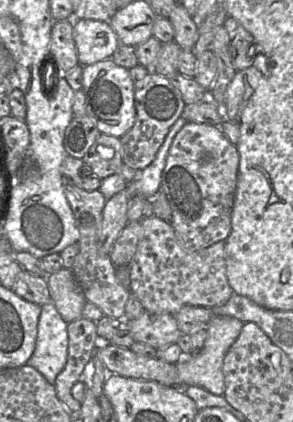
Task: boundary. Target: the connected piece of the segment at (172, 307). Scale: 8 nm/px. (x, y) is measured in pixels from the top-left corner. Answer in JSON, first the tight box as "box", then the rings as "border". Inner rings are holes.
{"box":[129,215,234,315],"border":[[[155,215],[143,217],[140,221],[141,237],[130,263],[129,290],[141,302],[145,311],[174,315],[184,306],[213,308],[227,303],[234,291],[226,277],[225,241],[218,241],[200,250],[192,250],[178,239],[170,223]]]}

